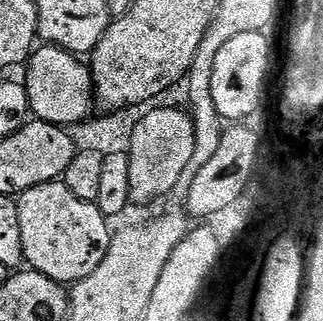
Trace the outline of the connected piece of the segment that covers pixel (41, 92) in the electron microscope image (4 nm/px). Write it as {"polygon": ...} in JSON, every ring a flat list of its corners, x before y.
{"polygon":[[52,46,38,47,29,57,23,83,36,119,62,126,83,124,90,119,89,111,95,108,93,73,90,65,81,64,81,60,80,55]]}

